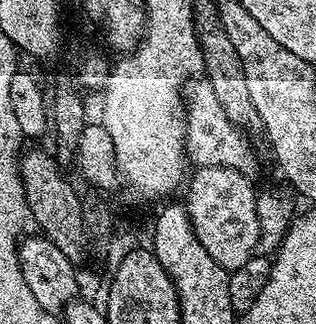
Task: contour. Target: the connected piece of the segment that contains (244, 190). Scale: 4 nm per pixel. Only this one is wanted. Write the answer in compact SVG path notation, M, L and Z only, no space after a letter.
M210 166L209 168L197 167L195 169L196 177L187 185L188 200L186 199L186 207L188 209L188 217L192 223L194 234L198 234L198 242L202 242L202 246L206 246L206 254L210 254L210 258L214 258L214 262L218 262L218 266L222 266L228 273L238 270L238 266L246 266L246 262L257 255L256 243L259 238L259 218L256 209L257 189L252 189L252 184L247 179L245 173L227 168L226 166Z

